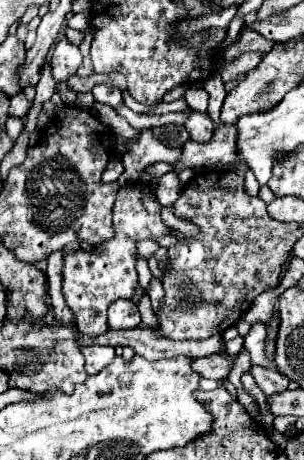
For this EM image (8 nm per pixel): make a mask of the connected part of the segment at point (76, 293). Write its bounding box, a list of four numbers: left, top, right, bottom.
[63,184,169,338]

